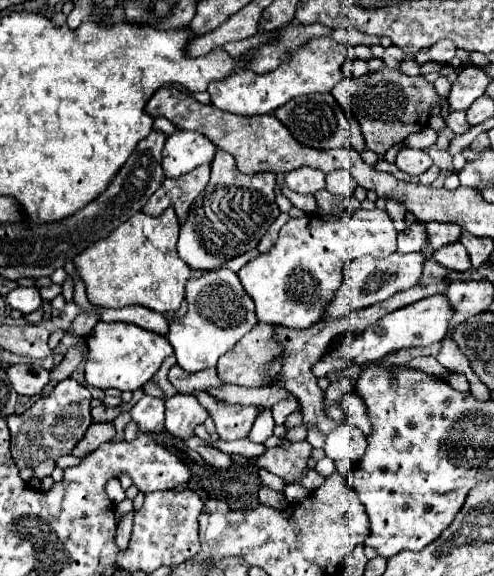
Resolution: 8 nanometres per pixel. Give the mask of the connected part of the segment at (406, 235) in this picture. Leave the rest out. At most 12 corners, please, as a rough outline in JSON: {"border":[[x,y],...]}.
{"border":[[416,221],[398,233],[398,251],[426,245],[426,223]]}

